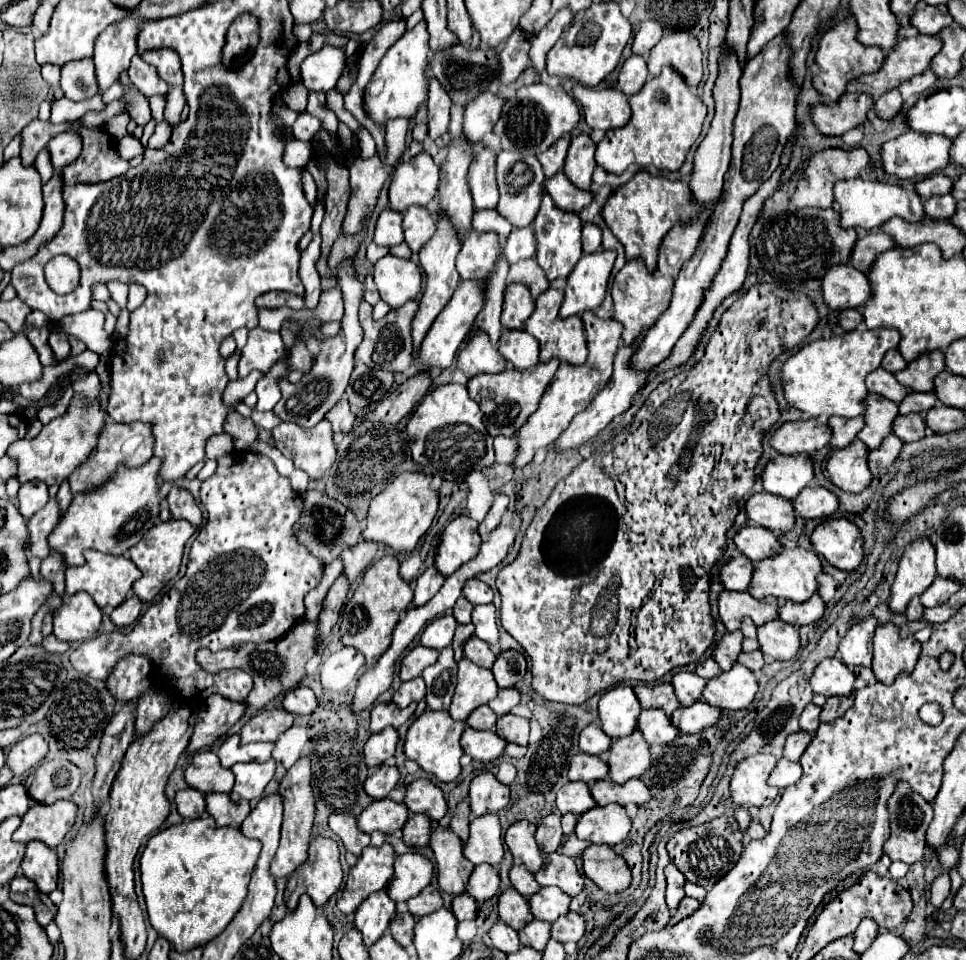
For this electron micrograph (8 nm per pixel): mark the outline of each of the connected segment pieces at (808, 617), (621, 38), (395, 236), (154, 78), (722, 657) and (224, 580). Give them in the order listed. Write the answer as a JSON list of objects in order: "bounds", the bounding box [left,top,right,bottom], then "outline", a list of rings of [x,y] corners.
[{"bounds":[778,593,824,627],"outline":[[[814,593],[808,601],[804,603],[792,603],[792,601],[786,601],[784,607],[778,609],[778,617],[794,627],[800,627],[800,625],[810,625],[810,623],[816,623],[818,619],[822,619],[824,615],[824,601],[818,593]]]},{"bounds":[546,3,630,87],"outline":[[[598,3],[586,11],[578,11],[572,25],[564,29],[562,37],[550,49],[546,71],[548,75],[566,75],[582,85],[596,87],[608,73],[616,69],[630,33],[630,21],[622,17],[618,3]]]},{"bounds":[374,209,404,245],"outline":[[[384,209],[378,217],[376,223],[376,233],[374,233],[374,243],[376,245],[398,245],[404,241],[404,233],[402,233],[402,215],[398,211],[392,209]]]},{"bounds":[128,55,168,97],"outline":[[[140,55],[132,57],[130,69],[128,69],[130,81],[136,83],[136,87],[140,89],[140,93],[144,97],[152,97],[152,95],[166,95],[168,93],[168,83],[162,81],[156,73],[154,65],[148,65],[140,59]]]},{"bounds":[712,631,742,669],"outline":[[[734,631],[734,633],[726,633],[720,641],[714,643],[712,647],[712,657],[714,661],[720,665],[720,669],[730,669],[732,663],[736,661],[738,653],[742,651],[740,649],[740,639],[742,639],[742,633],[740,631]]]},{"bounds":[70,451,324,703],"outline":[[[234,451],[228,457],[218,459],[216,473],[202,483],[200,499],[208,511],[208,523],[200,529],[192,543],[184,577],[176,581],[162,599],[148,607],[132,631],[102,633],[78,645],[70,655],[70,663],[76,671],[92,679],[106,681],[120,657],[126,657],[128,653],[146,653],[156,665],[158,673],[166,677],[172,689],[176,689],[176,693],[188,703],[200,703],[212,693],[224,693],[224,697],[232,697],[232,701],[248,697],[252,689],[252,677],[248,673],[240,669],[208,673],[196,661],[196,651],[202,647],[228,649],[244,641],[262,643],[282,637],[296,621],[304,617],[304,595],[318,587],[324,573],[324,563],[296,541],[294,525],[304,509],[302,497],[292,491],[286,477],[278,475],[274,463],[266,455]]]}]

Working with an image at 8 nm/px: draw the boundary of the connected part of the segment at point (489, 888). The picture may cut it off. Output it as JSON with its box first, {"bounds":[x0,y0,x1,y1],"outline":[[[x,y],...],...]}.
{"bounds":[466,865,500,903],"outline":[[[476,865],[470,875],[470,881],[466,885],[466,893],[482,903],[482,901],[498,895],[498,891],[500,891],[498,887],[500,887],[498,871],[490,865]]]}

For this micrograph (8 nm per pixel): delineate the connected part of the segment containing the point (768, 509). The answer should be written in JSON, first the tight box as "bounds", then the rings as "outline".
{"bounds":[744,493,794,533],"outline":[[[752,493],[744,503],[748,519],[774,533],[786,533],[794,527],[792,503],[770,493]]]}

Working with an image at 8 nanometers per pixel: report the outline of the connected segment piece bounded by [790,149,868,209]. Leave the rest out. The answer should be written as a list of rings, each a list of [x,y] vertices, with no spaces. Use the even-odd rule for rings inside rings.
[[[824,149],[820,153],[814,153],[808,159],[808,165],[802,173],[800,183],[796,185],[794,195],[790,197],[790,203],[794,207],[832,207],[832,185],[838,179],[854,179],[858,173],[868,165],[868,153],[864,149]]]

